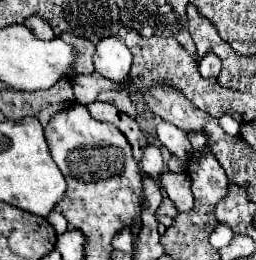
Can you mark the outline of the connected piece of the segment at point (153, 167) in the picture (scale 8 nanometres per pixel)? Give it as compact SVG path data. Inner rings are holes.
M147 144L147 150L145 150L145 156L141 160L141 170L145 176L153 178L161 190L161 196L167 198L167 192L161 184L161 174L163 174L163 158L161 158L161 152L155 144Z

